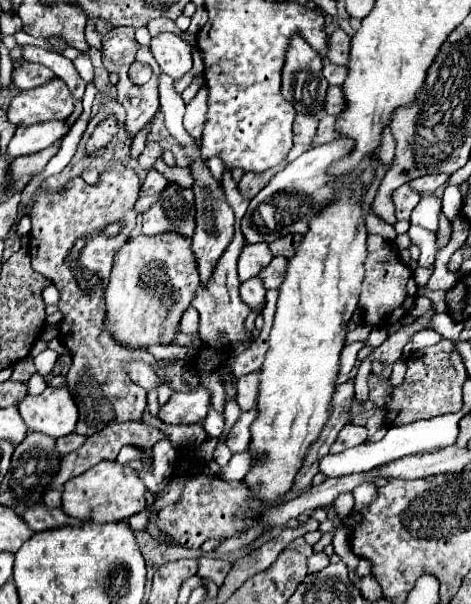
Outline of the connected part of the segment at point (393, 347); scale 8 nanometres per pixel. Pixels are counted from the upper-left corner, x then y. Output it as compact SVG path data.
M431 306L431 308L429 308L421 318L417 318L413 324L409 324L409 326L401 326L401 330L389 334L389 338L387 338L381 346L377 346L377 348L371 352L369 360L377 360L377 358L381 358L381 360L385 360L386 362L386 367L381 372L381 376L390 376L386 375L386 373L390 373L390 365L388 364L391 364L392 372L392 364L397 358L401 358L401 354L403 354L403 346L411 340L413 334L425 330L425 328L429 326L429 322L431 322L433 316L435 316L435 306Z

